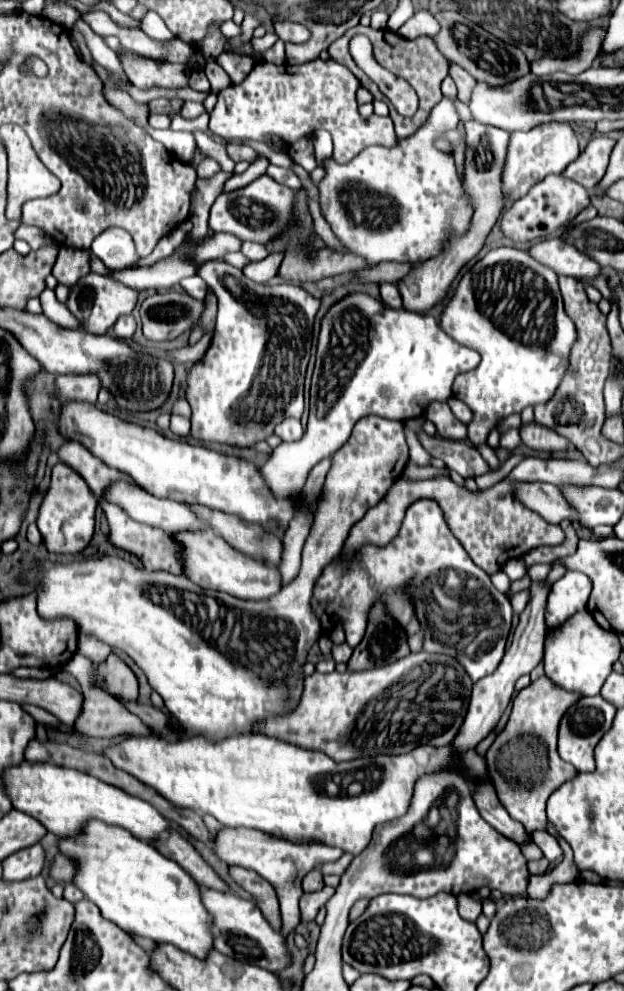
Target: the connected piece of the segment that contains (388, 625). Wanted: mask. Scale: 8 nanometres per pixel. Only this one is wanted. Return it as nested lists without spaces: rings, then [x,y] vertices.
[[[380,598],[368,612],[368,628],[362,642],[354,648],[348,660],[348,670],[370,670],[390,664],[410,654],[408,634],[386,612],[386,602]]]

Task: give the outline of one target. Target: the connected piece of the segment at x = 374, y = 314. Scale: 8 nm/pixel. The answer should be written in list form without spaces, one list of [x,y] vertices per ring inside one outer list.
[[[350,292],[342,300],[334,302],[322,318],[316,350],[316,366],[312,374],[310,390],[310,418],[302,440],[282,442],[276,446],[270,460],[260,468],[268,486],[276,496],[298,494],[310,474],[310,470],[326,456],[336,452],[350,438],[352,426],[370,414],[390,420],[410,420],[424,416],[428,404],[440,400],[448,402],[452,396],[452,382],[458,374],[468,372],[480,364],[480,354],[472,348],[452,340],[432,316],[422,316],[410,310],[394,310],[362,292]]]

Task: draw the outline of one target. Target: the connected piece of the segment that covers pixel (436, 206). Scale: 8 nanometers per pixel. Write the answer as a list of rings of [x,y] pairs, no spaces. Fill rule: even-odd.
[[[444,96],[434,106],[430,120],[414,136],[410,136],[406,140],[398,140],[398,144],[394,148],[370,146],[364,152],[360,152],[348,164],[336,164],[334,160],[324,162],[326,176],[320,182],[320,208],[322,208],[324,218],[330,222],[334,234],[346,244],[346,248],[352,254],[360,254],[366,260],[370,260],[372,264],[380,264],[380,262],[424,262],[424,260],[438,256],[442,250],[446,250],[450,246],[452,238],[464,236],[468,232],[468,226],[472,222],[472,212],[474,212],[472,200],[462,190],[462,182],[460,182],[460,176],[456,172],[452,154],[438,152],[432,144],[436,138],[440,138],[440,134],[444,134],[450,128],[456,128],[458,122],[460,122],[460,116],[456,112],[454,100]],[[356,202],[358,202],[362,214],[366,214],[362,220],[370,222],[370,224],[354,222],[352,208],[356,210]],[[386,208],[394,208],[394,218],[388,220],[388,216],[386,216],[386,220],[384,220]]]

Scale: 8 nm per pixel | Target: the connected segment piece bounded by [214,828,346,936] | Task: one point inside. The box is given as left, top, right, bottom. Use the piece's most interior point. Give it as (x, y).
(283, 863)

